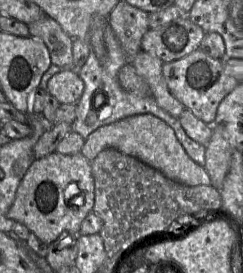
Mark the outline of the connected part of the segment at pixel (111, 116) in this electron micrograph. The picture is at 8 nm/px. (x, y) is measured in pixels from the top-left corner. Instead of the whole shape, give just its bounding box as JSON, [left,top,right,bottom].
[71,24,205,166]

